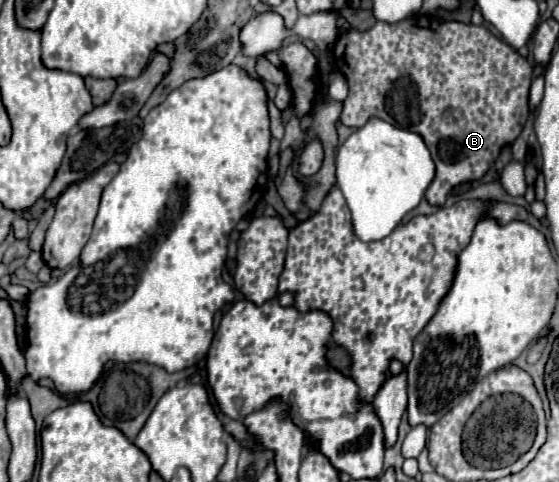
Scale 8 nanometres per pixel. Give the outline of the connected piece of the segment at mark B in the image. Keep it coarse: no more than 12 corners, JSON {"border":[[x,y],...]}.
{"border":[[485,26],[349,30],[341,122],[423,136],[441,206],[529,116],[533,66]]}

